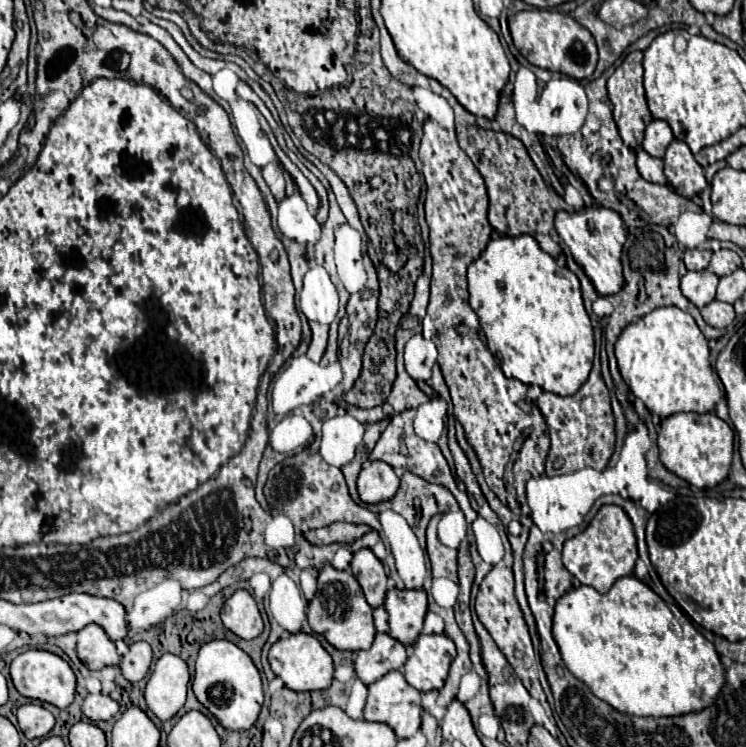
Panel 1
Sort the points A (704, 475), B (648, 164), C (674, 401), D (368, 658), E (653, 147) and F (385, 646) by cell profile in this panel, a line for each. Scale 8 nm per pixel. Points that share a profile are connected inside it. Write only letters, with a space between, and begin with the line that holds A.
A
B
C
D F
E

